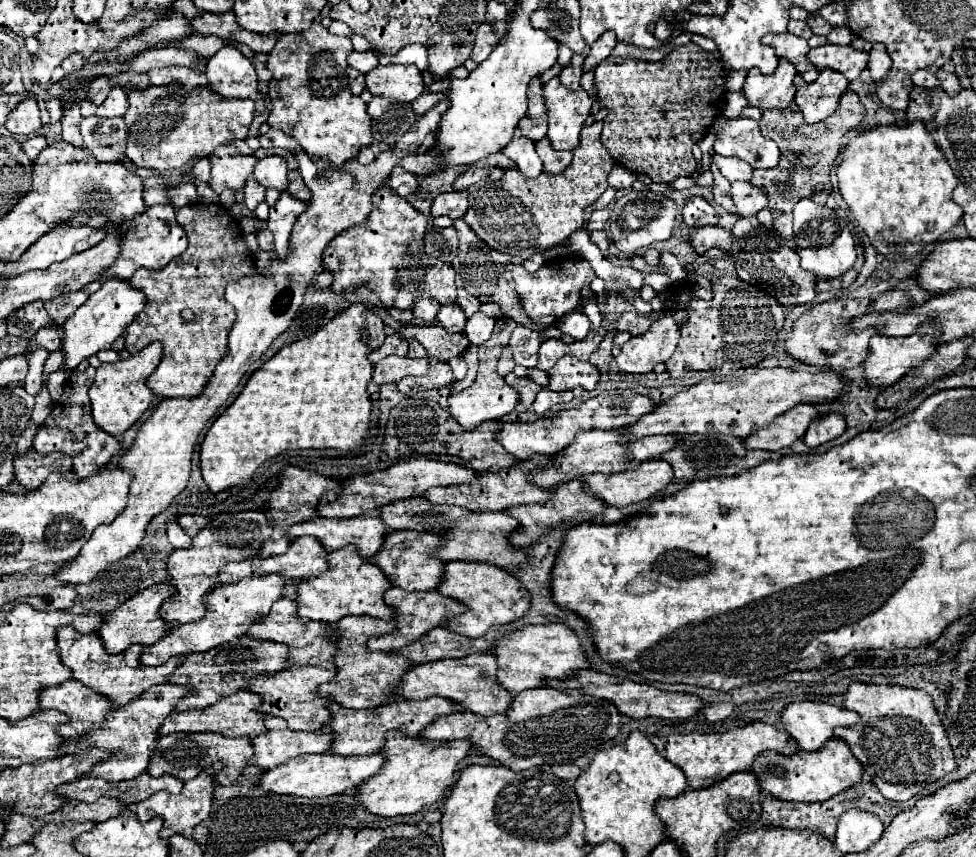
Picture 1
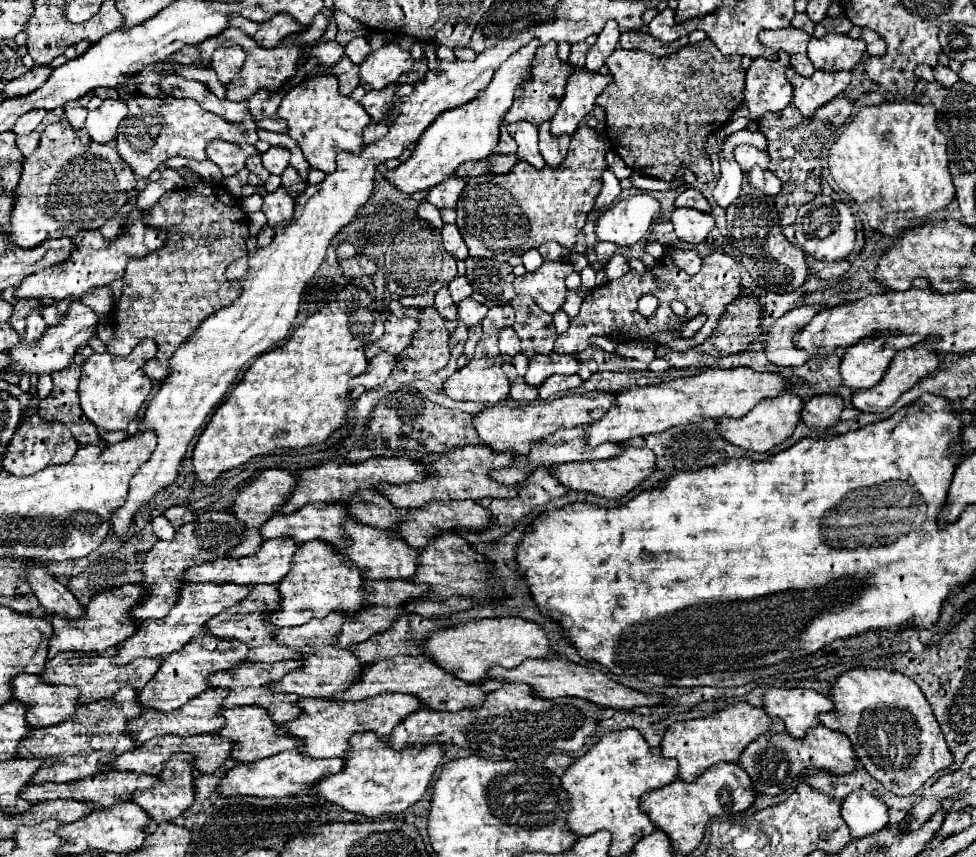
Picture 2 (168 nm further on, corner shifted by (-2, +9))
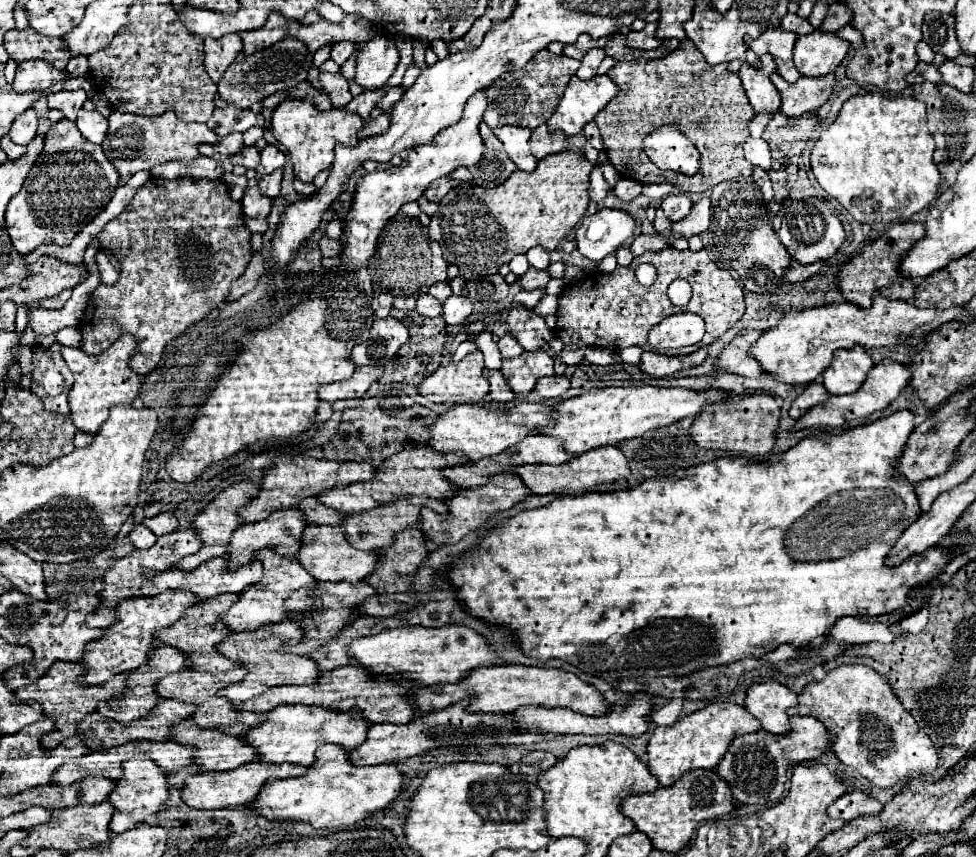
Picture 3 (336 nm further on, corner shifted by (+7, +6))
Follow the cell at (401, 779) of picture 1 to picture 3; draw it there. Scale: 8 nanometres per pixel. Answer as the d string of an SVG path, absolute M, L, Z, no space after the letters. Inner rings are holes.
M322 745L318 747L316 763L306 775L290 779L270 779L252 807L268 819L298 819L312 823L312 827L316 829L346 829L354 827L376 811L384 811L400 797L402 785L404 773L398 769L398 765L384 763L360 767L350 761L346 749L338 745Z

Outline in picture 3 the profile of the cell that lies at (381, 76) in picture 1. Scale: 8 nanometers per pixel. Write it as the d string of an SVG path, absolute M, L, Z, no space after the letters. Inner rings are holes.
M376 35L358 53L354 81L364 89L380 89L394 73L400 61L396 43L392 37Z

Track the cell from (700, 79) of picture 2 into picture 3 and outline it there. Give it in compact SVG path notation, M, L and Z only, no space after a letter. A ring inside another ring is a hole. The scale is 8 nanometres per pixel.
M684 39L676 51L654 61L616 61L608 71L608 77L620 87L620 93L594 117L594 121L600 129L608 161L620 177L634 179L638 183L672 181L682 193L702 193L720 181L752 173L752 165L746 163L742 155L742 143L748 137L746 123L754 117L754 111L748 103L740 77L730 73L726 65L706 63L694 43ZM662 125L678 127L692 143L696 143L700 151L700 171L696 175L690 177L678 171L658 169L646 157L642 141ZM636 169L654 174L638 173ZM646 175L648 179L644 179Z

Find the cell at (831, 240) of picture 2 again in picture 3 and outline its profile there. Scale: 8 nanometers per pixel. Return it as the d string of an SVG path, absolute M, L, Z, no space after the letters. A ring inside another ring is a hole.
M808 197L808 199L794 199L786 203L778 237L796 261L810 265L816 261L826 261L832 255L836 255L836 251L842 247L846 239L846 233L838 215L834 215L822 199Z

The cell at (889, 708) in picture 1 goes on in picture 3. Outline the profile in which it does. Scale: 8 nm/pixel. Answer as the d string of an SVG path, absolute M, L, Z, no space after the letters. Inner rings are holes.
M840 665L822 681L810 683L790 715L812 715L826 723L836 735L834 755L876 787L906 785L914 777L932 775L938 765L938 753L930 737L902 707L890 683L866 665Z

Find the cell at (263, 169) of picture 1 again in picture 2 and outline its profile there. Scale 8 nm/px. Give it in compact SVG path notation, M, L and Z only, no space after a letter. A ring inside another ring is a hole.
M283 146L269 148L269 152L265 152L261 158L263 158L263 166L271 174L281 174L289 166L289 150Z

